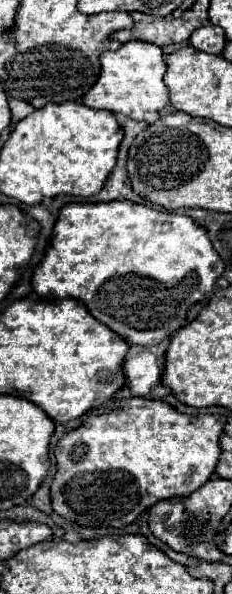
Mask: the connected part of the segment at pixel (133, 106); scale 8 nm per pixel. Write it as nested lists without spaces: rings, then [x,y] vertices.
[[[145,41],[123,43],[117,51],[107,51],[101,55],[101,75],[85,93],[83,105],[111,113],[123,113],[131,119],[143,119],[143,113],[161,111],[169,103],[169,91],[163,83],[163,75],[165,61],[161,47]]]

